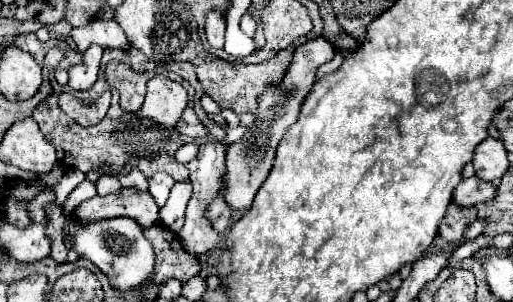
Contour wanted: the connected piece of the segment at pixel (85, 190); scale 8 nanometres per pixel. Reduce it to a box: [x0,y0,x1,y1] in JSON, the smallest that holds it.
[65,180,97,210]

